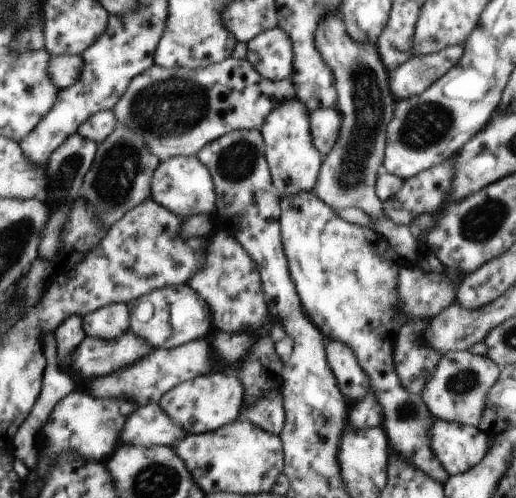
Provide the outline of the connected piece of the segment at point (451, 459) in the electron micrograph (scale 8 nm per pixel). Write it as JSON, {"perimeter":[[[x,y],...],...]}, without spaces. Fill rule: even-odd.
{"perimeter":[[[433,418],[428,429],[429,445],[433,455],[449,475],[463,473],[477,465],[487,449],[485,428],[447,422]]]}

